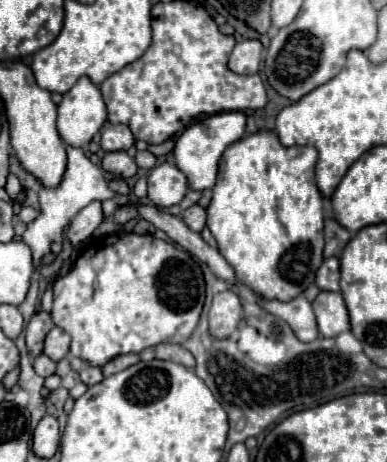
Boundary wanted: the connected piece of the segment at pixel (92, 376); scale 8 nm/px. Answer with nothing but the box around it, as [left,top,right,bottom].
[79,366,103,386]

